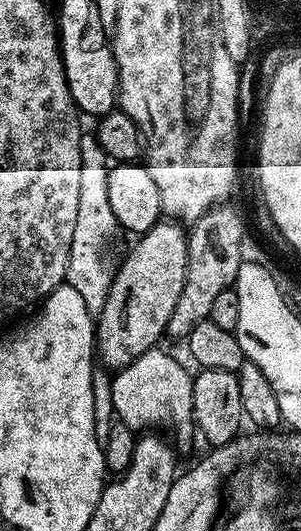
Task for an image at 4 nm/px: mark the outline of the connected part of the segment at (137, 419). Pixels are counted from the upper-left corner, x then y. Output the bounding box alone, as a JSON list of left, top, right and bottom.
[111,347,195,446]

